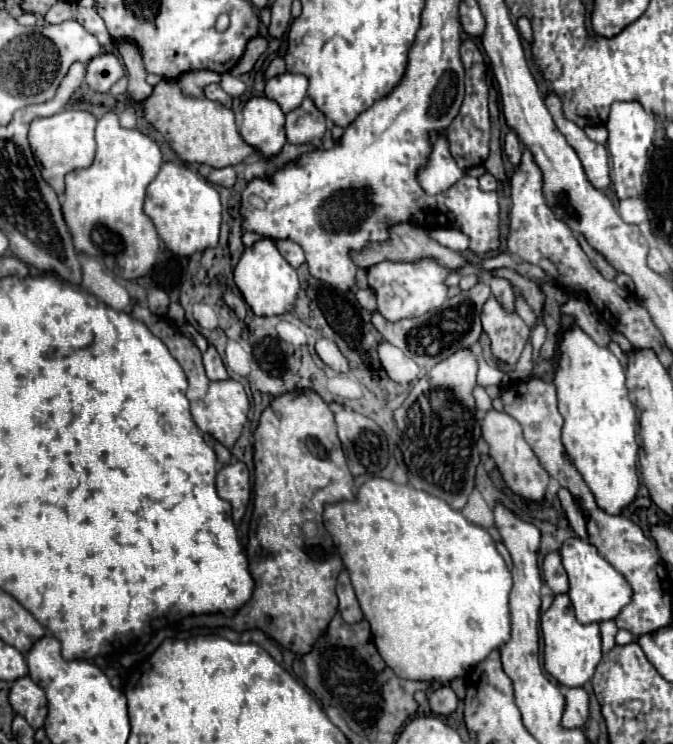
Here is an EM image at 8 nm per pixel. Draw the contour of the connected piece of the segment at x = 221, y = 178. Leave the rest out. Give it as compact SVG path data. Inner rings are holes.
M202 164L198 168L198 172L212 184L216 186L224 186L224 188L232 188L234 182L236 182L236 172L232 166L224 166L224 168L212 168L212 166L206 166Z

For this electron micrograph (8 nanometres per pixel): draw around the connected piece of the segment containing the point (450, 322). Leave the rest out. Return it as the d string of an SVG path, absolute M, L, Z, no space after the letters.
M478 282L474 288L470 290L462 290L458 296L450 298L442 308L434 310L432 314L424 314L420 318L412 318L412 320L398 320L398 322L388 322L384 320L378 312L372 312L372 324L374 328L386 338L390 340L390 344L398 346L406 356L410 356L418 366L430 370L434 364L438 364L440 360L448 358L450 354L454 354L458 348L466 346L470 348L472 344L478 342L480 334L482 334L482 326L480 326L480 312L484 302L490 298L490 286L486 282Z

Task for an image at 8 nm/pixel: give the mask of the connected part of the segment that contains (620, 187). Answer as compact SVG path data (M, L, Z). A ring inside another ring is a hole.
M616 102L612 104L610 118L606 122L608 128L608 150L612 156L612 184L618 198L630 198L642 194L642 174L648 162L648 146L652 144L656 118L646 112L638 102Z

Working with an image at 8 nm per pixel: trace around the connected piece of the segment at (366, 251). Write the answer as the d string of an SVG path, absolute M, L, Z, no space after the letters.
M394 224L386 244L370 244L370 248L362 248L362 252L350 252L350 258L358 268L370 268L382 260L408 262L428 256L452 270L458 270L466 264L458 252L440 246L436 240L424 234L418 224Z

